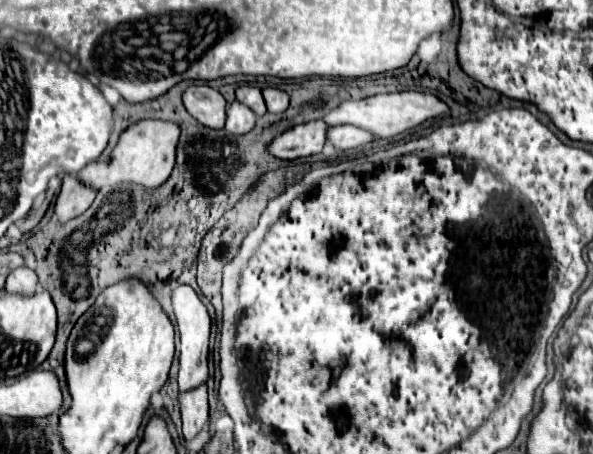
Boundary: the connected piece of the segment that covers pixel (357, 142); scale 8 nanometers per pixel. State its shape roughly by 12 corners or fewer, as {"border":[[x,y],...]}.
{"border":[[332,126],[328,142],[340,150],[374,142],[374,134],[358,126]]}

